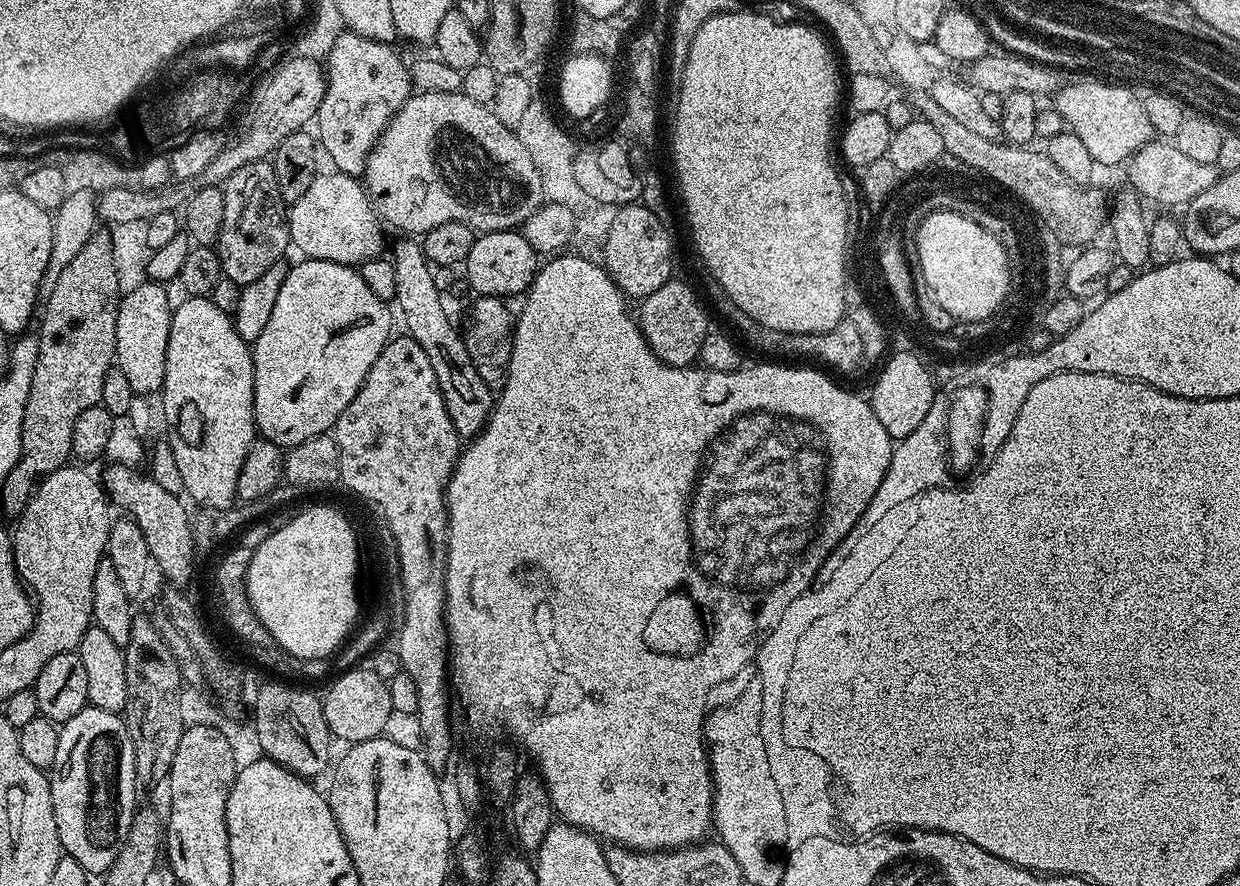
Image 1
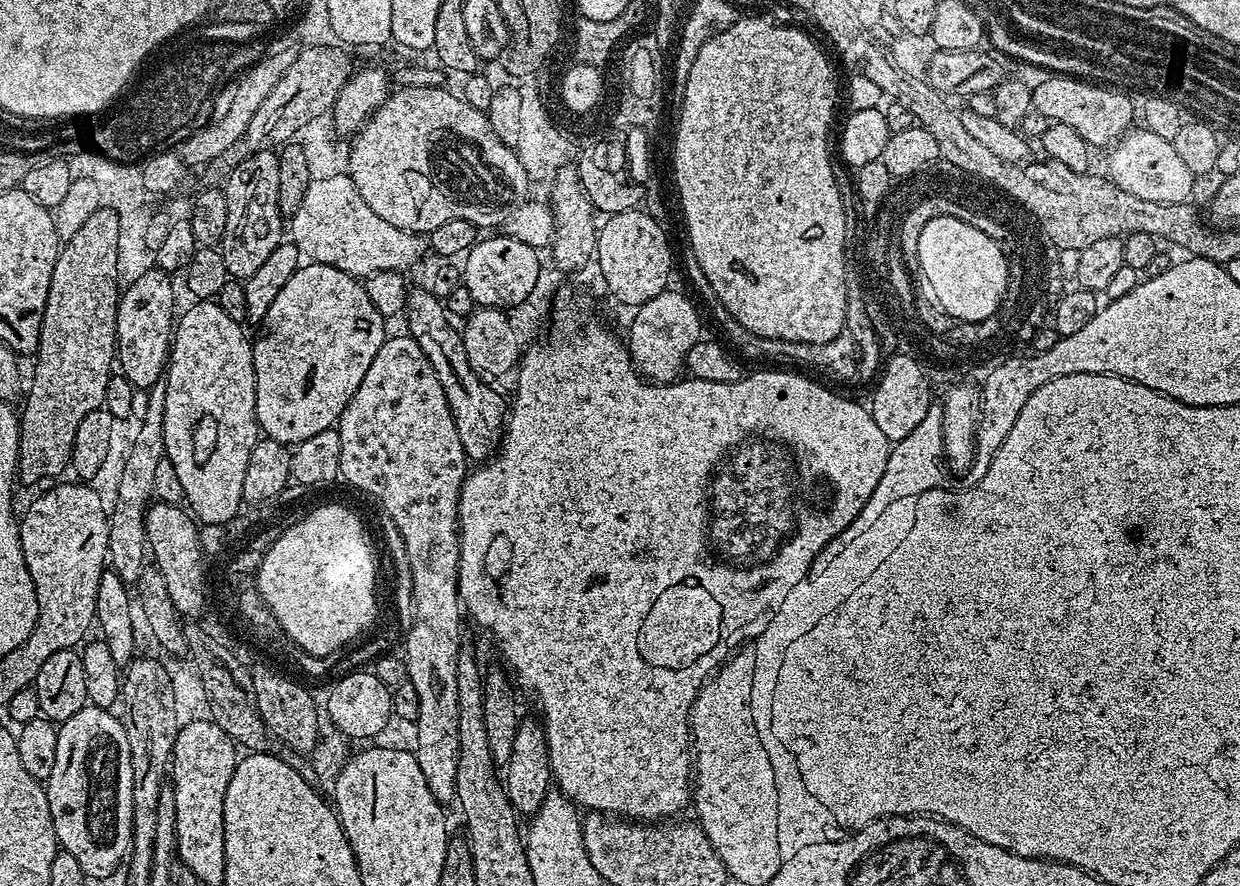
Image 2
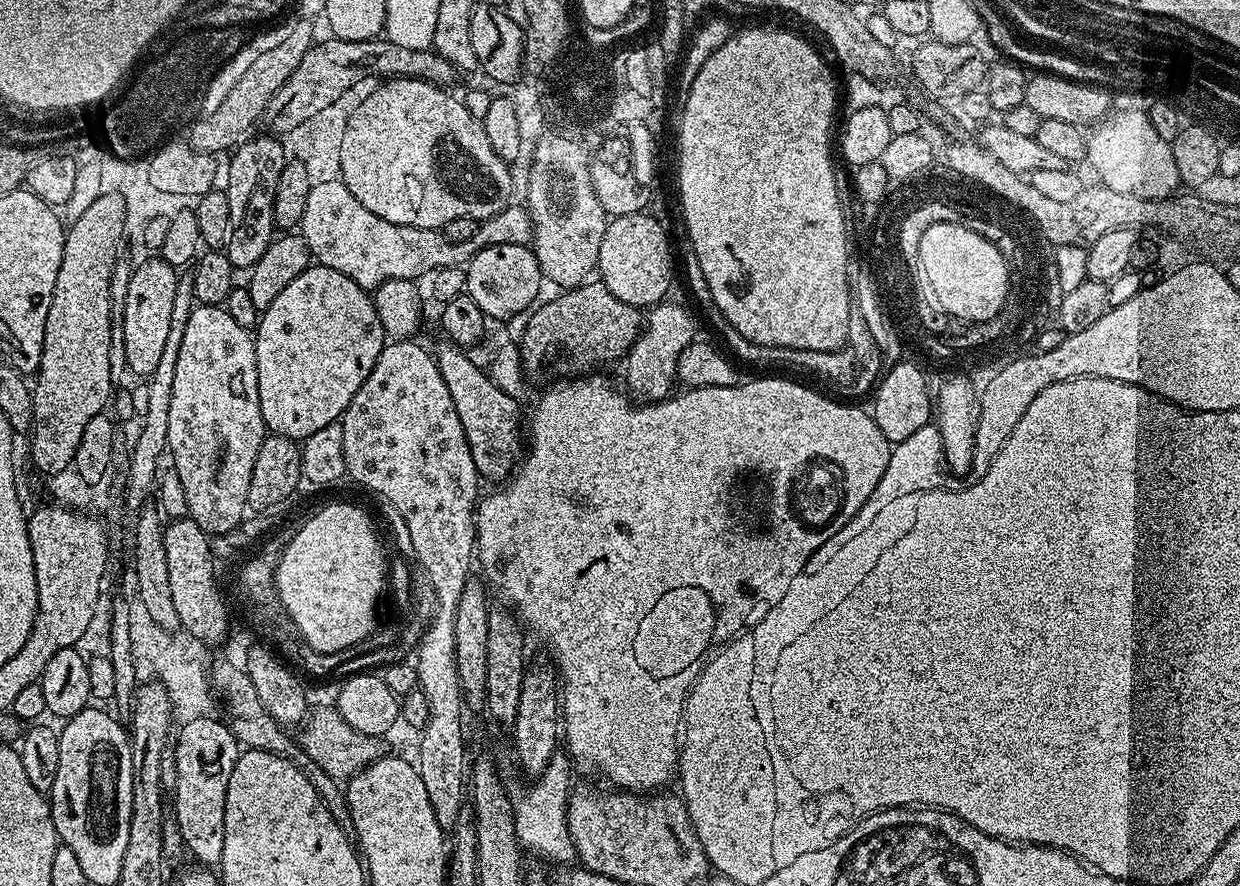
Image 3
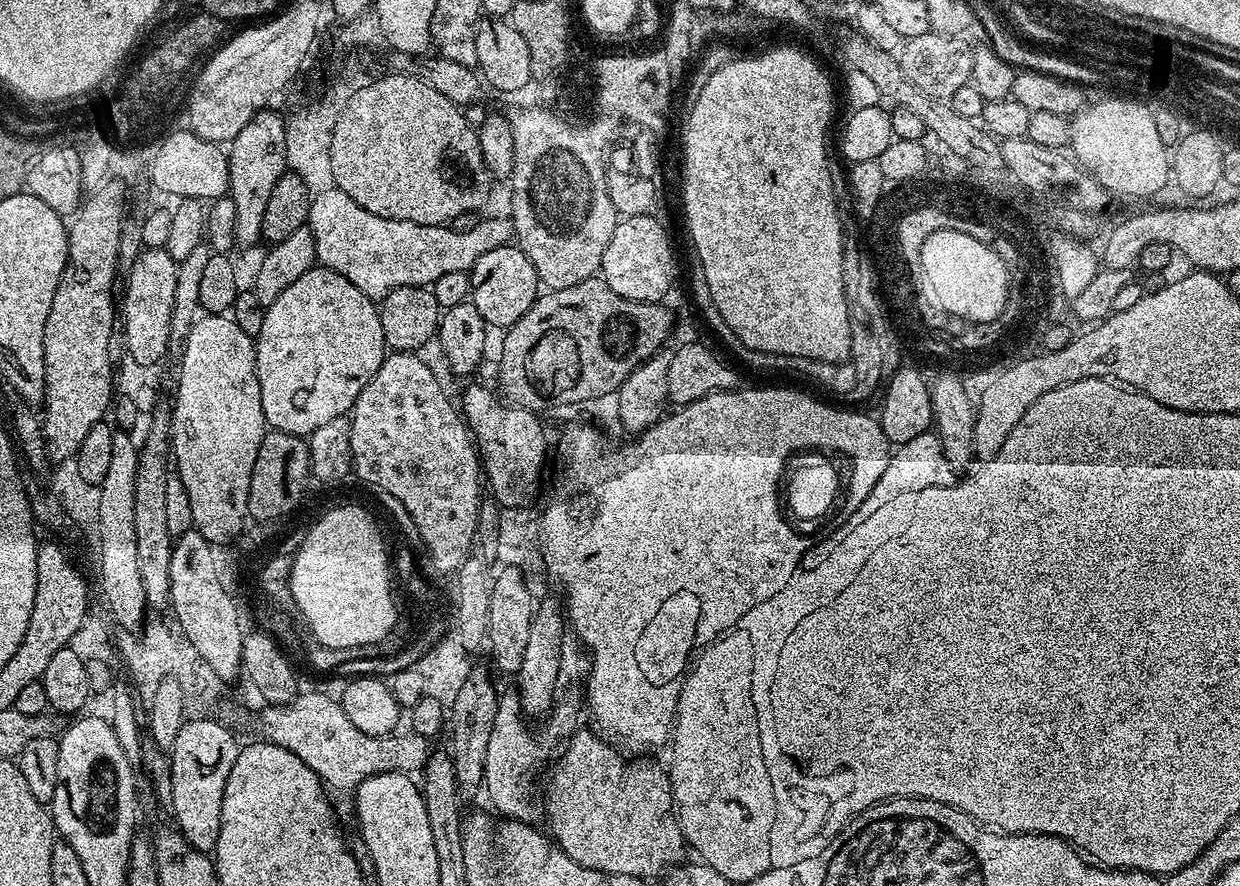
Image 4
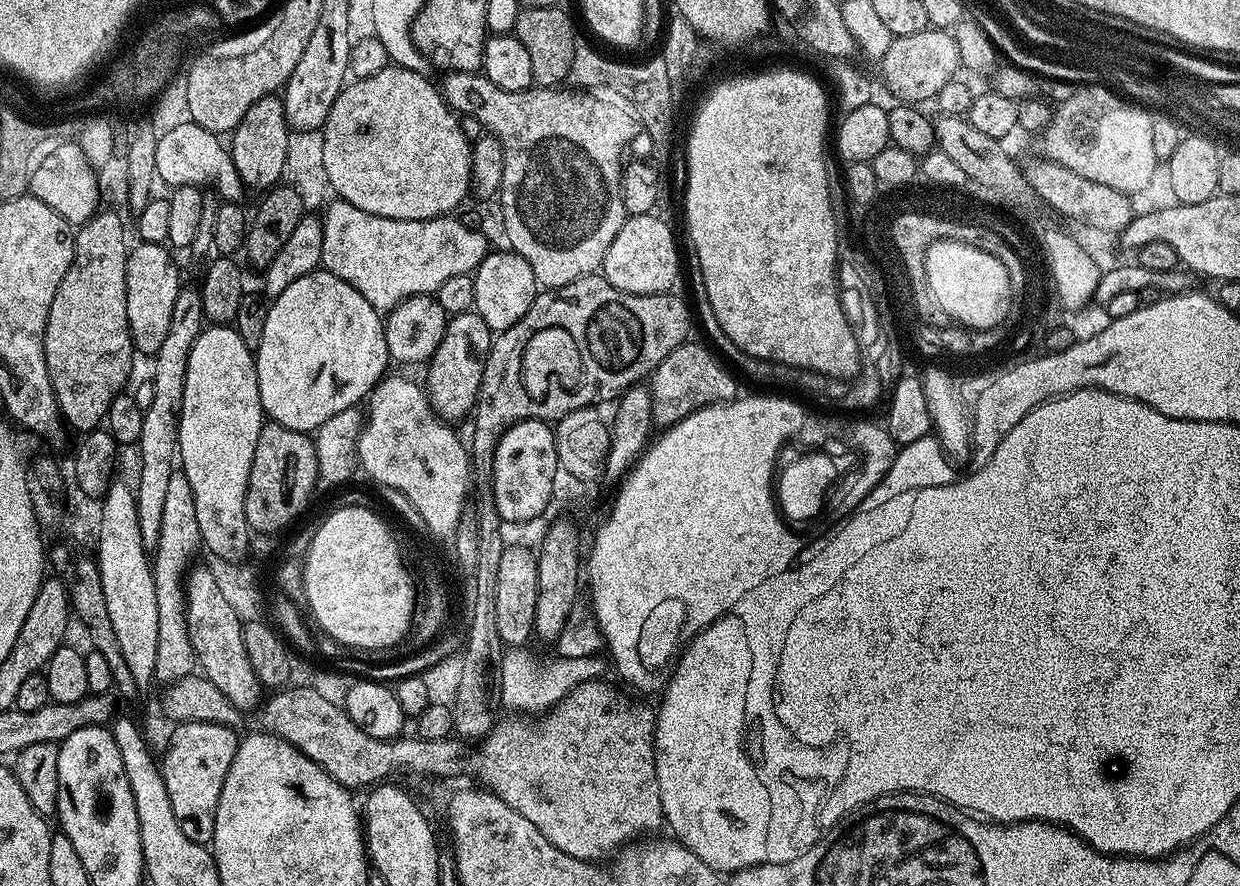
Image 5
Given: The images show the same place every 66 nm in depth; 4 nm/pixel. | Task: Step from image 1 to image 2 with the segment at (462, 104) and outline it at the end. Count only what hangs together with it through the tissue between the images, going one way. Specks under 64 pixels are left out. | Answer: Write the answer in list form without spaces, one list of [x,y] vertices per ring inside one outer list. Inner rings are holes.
[[[444,86],[439,88],[397,87],[384,101],[384,105],[362,125],[359,132],[355,133],[353,140],[356,141],[348,148],[347,175],[352,177],[354,186],[358,186],[358,194],[362,194],[366,206],[370,206],[370,210],[374,210],[374,214],[378,214],[378,218],[390,222],[390,226],[398,226],[398,230],[427,234],[438,226],[442,226],[442,222],[454,222],[454,218],[462,218],[466,222],[475,224],[480,230],[499,229],[504,220],[510,218],[510,214],[514,214],[516,207],[524,203],[528,195],[526,171],[523,169],[522,162],[519,161],[515,147],[502,142],[502,138],[498,138],[498,134],[494,134],[486,113],[470,106],[470,103],[455,91],[452,93],[447,90],[448,88]]]

